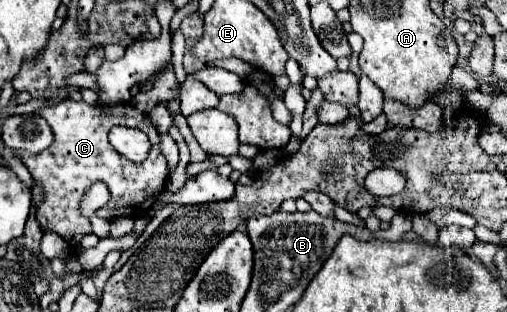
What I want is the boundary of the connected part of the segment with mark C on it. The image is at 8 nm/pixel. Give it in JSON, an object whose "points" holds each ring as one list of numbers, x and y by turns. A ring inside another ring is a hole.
{"points":[[64,99,52,107,42,107,38,109,38,113,44,115,44,119,48,121,54,133,54,143,38,155,26,151,16,151,16,155,18,159,22,159,34,181,44,191,44,199,36,209,36,219,42,231,62,235,76,251,80,235,92,231,90,219,78,211,78,203,94,181,104,181,112,193,110,203,96,211,98,217,114,219,114,217,148,215,148,209,166,189,170,167,166,157,158,149,158,131,146,113,138,111,132,103,108,107,108,105,88,105,86,101,72,101,72,99],[114,125,134,127,146,133,146,137,152,143,152,149,142,163,134,163,124,155,118,155,118,151,110,147,108,131]]}

